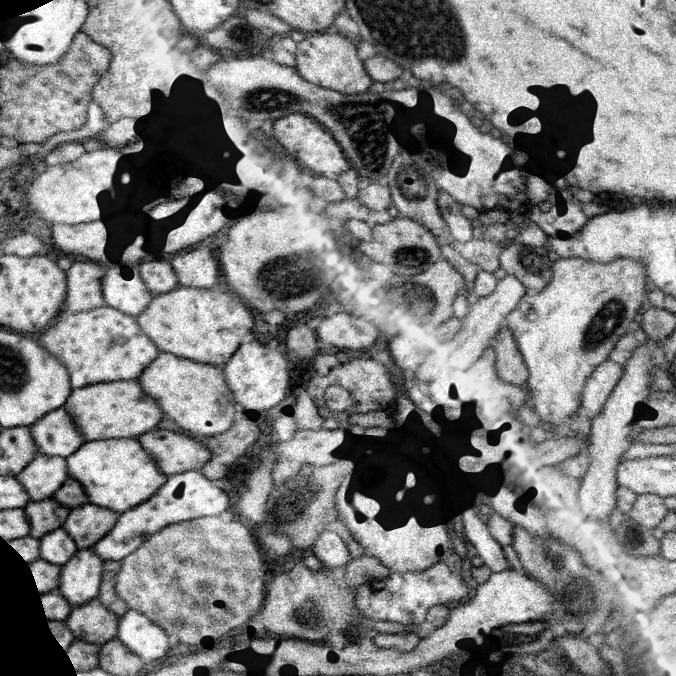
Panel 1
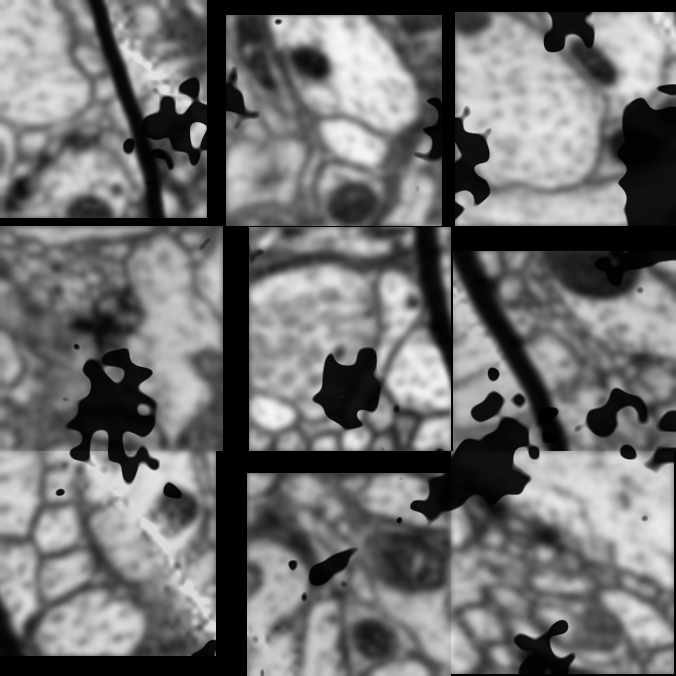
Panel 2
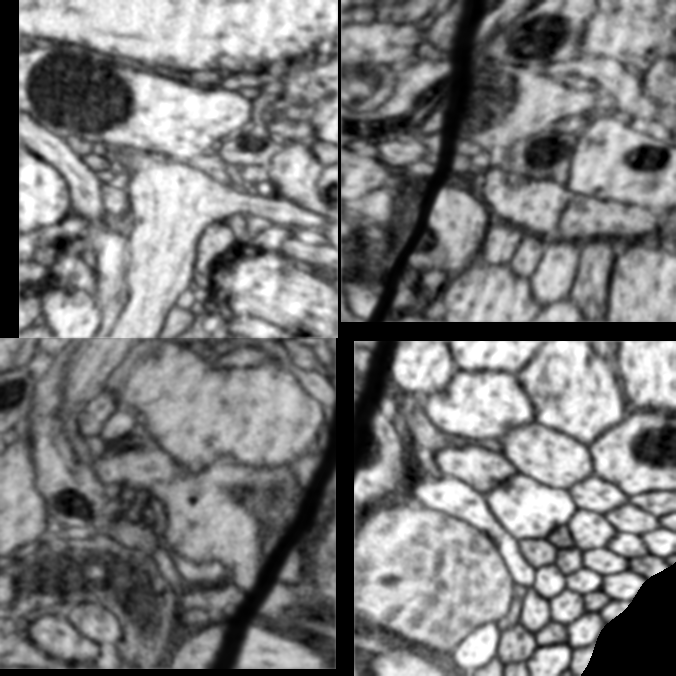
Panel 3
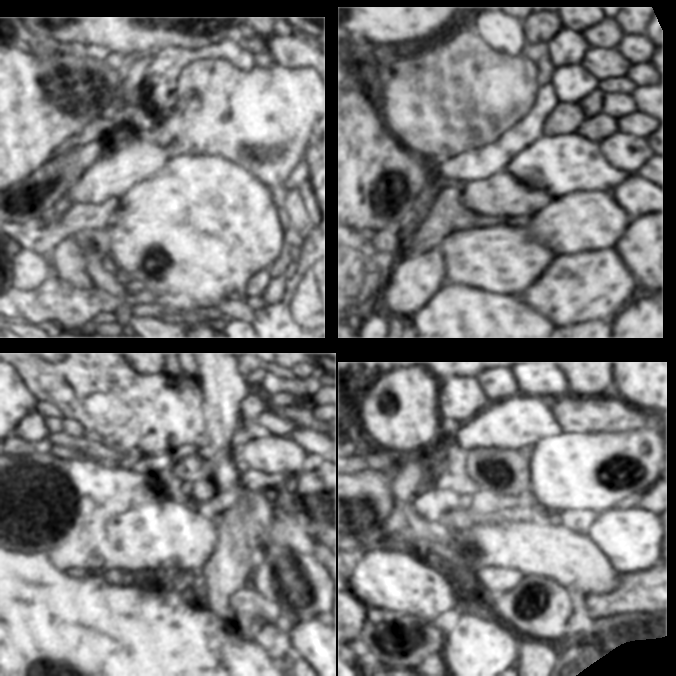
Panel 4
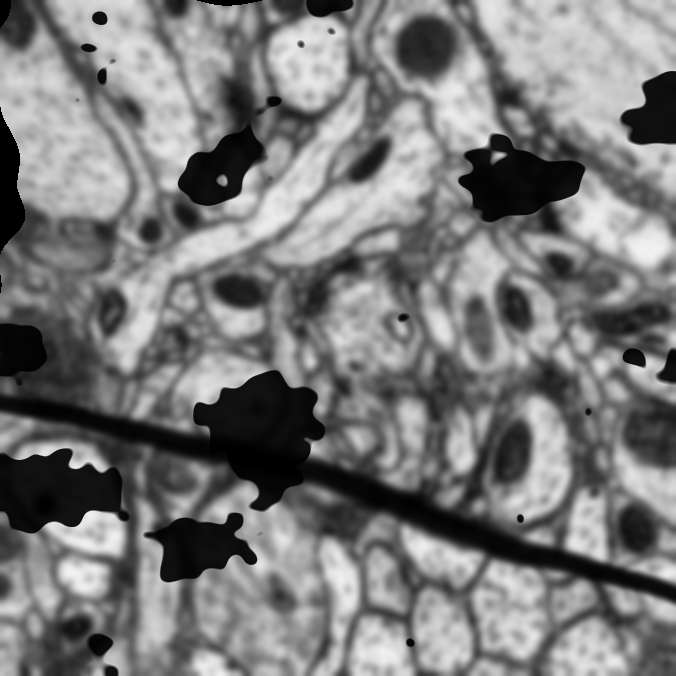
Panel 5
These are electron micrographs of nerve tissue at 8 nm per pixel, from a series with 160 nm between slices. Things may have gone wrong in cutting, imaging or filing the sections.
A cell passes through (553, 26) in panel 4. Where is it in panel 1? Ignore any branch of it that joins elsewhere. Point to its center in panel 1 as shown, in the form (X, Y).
(91, 619)

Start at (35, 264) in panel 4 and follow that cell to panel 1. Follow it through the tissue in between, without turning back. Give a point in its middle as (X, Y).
(669, 475)

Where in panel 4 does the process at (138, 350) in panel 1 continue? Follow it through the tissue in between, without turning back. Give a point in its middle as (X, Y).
(577, 287)

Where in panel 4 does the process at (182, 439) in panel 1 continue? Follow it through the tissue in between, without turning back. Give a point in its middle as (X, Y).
(503, 195)

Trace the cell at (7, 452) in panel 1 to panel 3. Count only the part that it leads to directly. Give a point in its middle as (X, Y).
(628, 519)

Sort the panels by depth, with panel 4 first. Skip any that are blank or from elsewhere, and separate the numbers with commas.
4, 2, 3, 5, 1

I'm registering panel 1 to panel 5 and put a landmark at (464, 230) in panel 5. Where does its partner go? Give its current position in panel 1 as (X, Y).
(481, 282)

